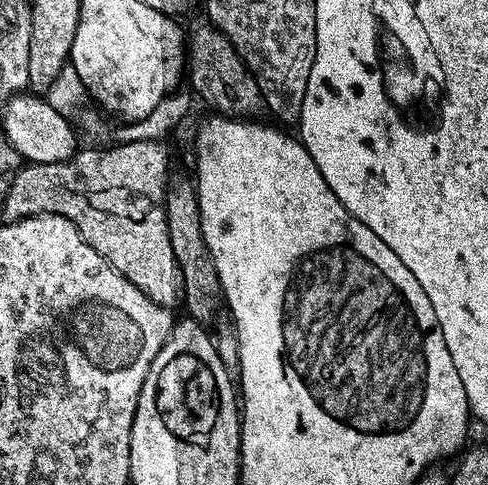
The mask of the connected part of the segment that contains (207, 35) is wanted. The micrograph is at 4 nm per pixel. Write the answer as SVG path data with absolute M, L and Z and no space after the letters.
M205 18L187 28L187 80L218 113L230 118L257 118L263 112L261 91L253 71L243 62L233 43Z

